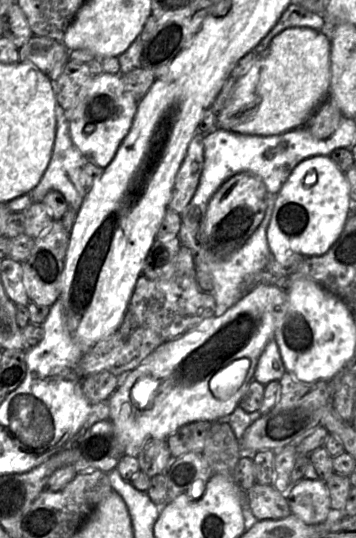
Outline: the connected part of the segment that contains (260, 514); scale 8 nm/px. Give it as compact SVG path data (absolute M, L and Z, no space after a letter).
M255 484L247 493L250 510L256 521L282 519L292 514L285 495L272 484Z

